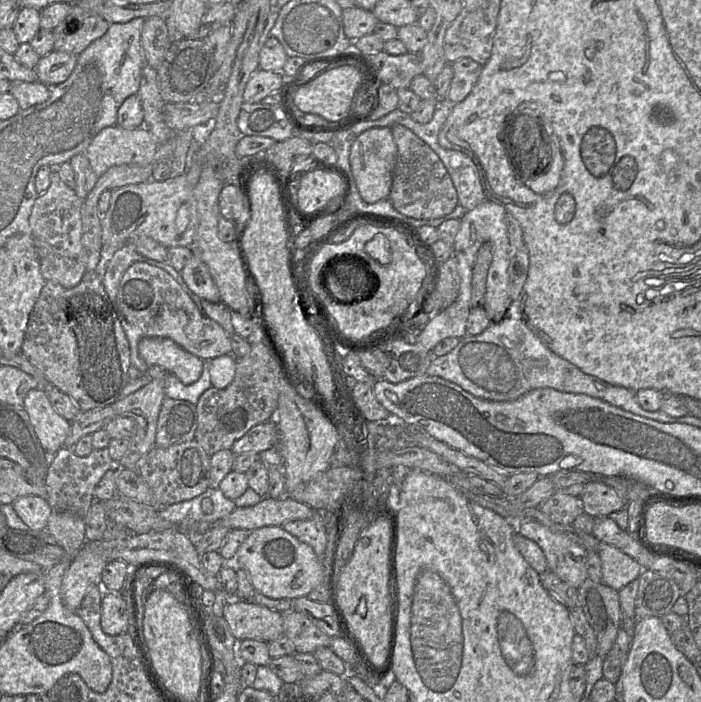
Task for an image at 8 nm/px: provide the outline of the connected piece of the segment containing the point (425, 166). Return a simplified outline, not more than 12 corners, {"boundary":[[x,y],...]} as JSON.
{"boundary":[[391,127],[397,146],[388,199],[435,219],[459,204],[452,179],[422,139]]}

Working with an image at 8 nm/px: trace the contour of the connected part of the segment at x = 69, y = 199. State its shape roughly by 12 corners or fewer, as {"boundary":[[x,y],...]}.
{"boundary":[[53,171],[29,217],[43,278],[87,272],[83,201]]}

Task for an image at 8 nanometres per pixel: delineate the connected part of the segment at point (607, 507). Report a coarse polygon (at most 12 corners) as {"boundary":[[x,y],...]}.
{"boundary":[[602,482],[584,484],[584,512],[607,517],[626,507],[616,490]]}

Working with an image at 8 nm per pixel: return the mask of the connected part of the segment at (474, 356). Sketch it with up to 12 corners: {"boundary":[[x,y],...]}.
{"boundary":[[522,320],[500,322],[434,357],[426,375],[513,401],[552,388],[662,423],[634,391],[585,374]]}

